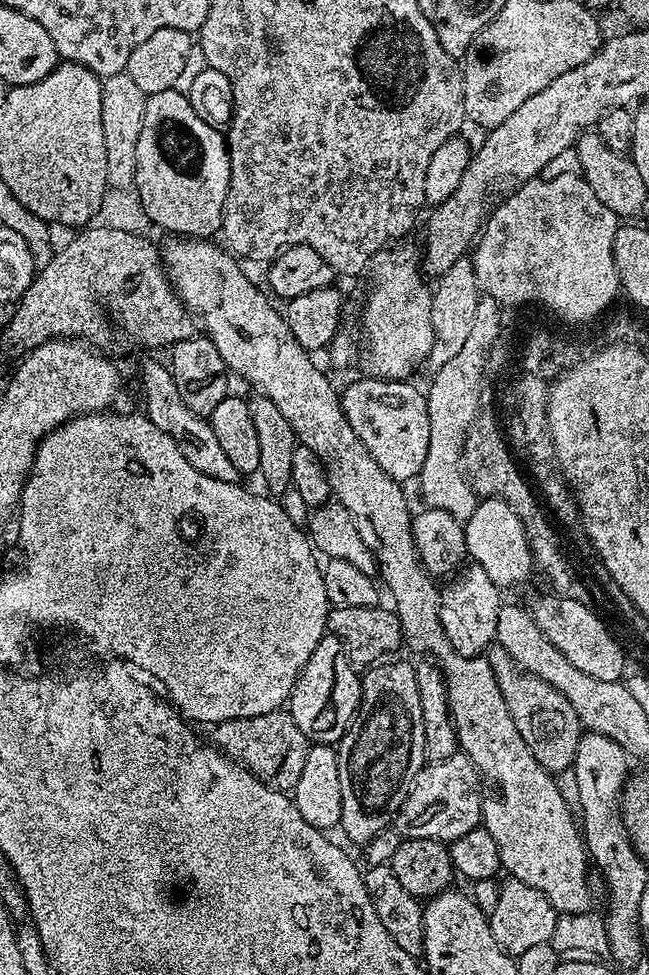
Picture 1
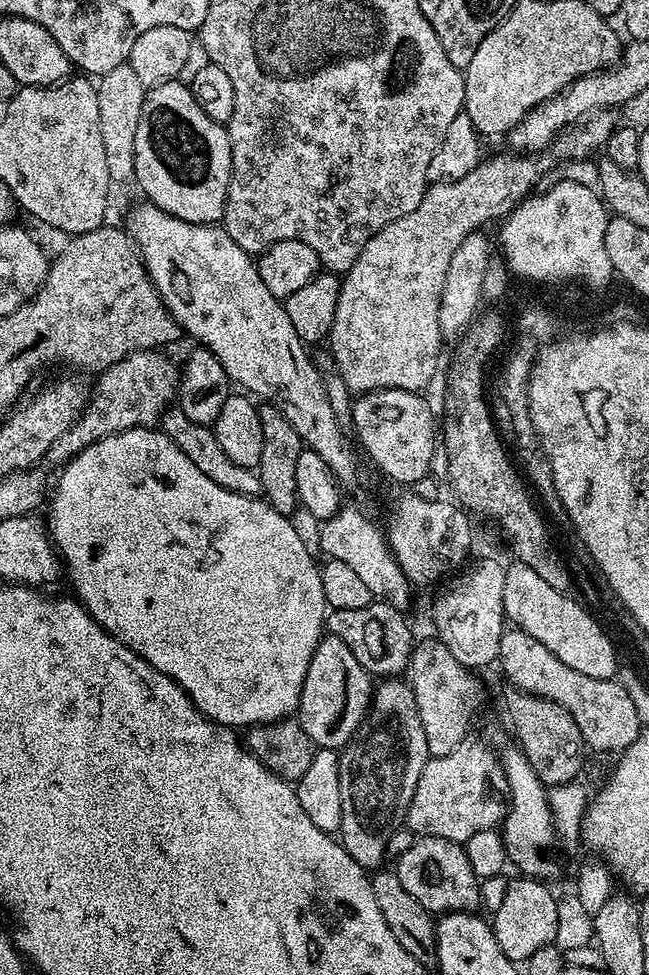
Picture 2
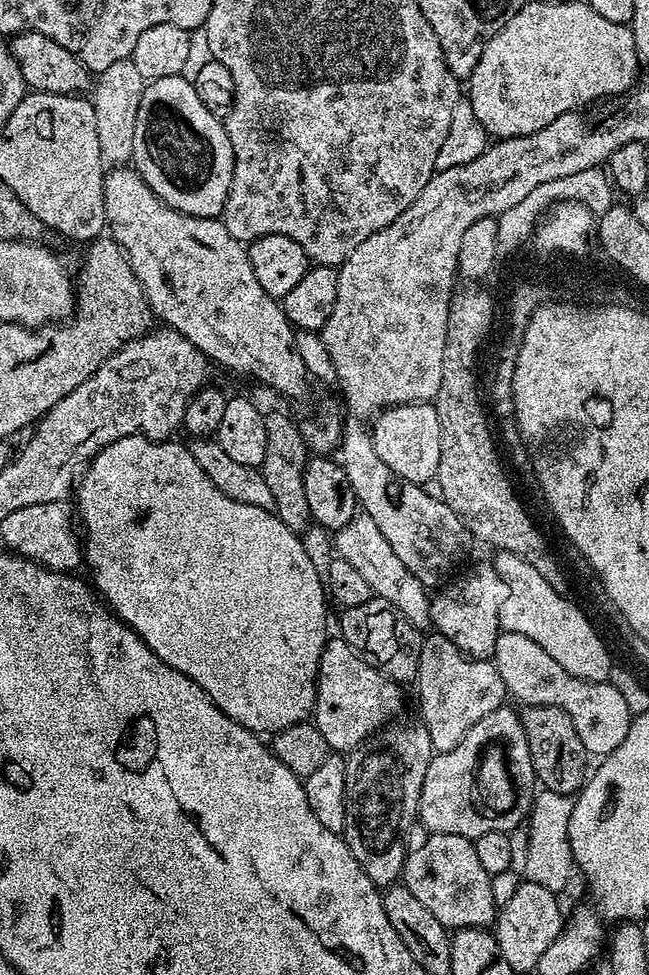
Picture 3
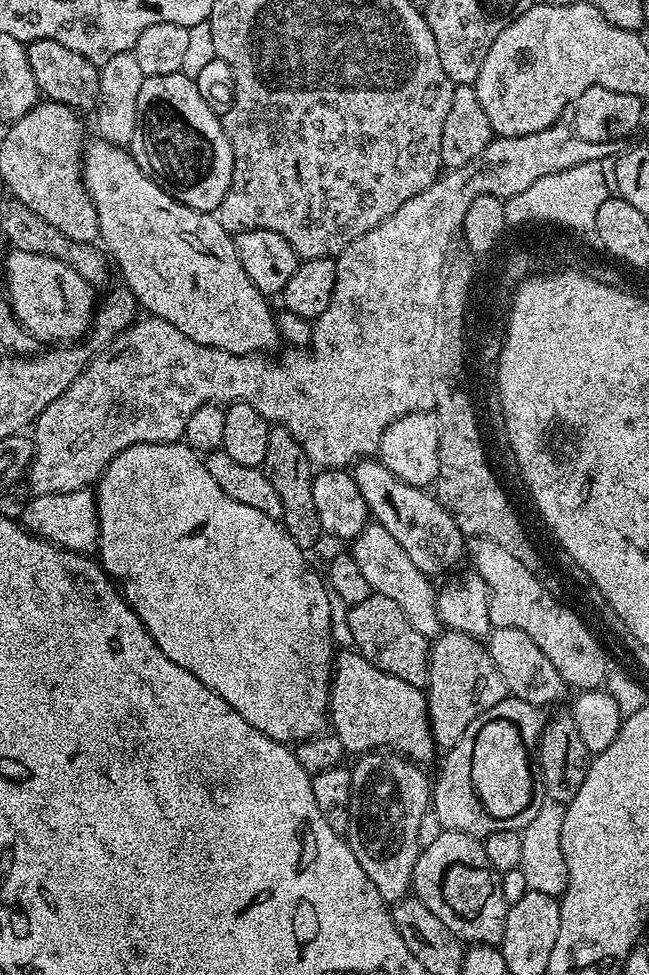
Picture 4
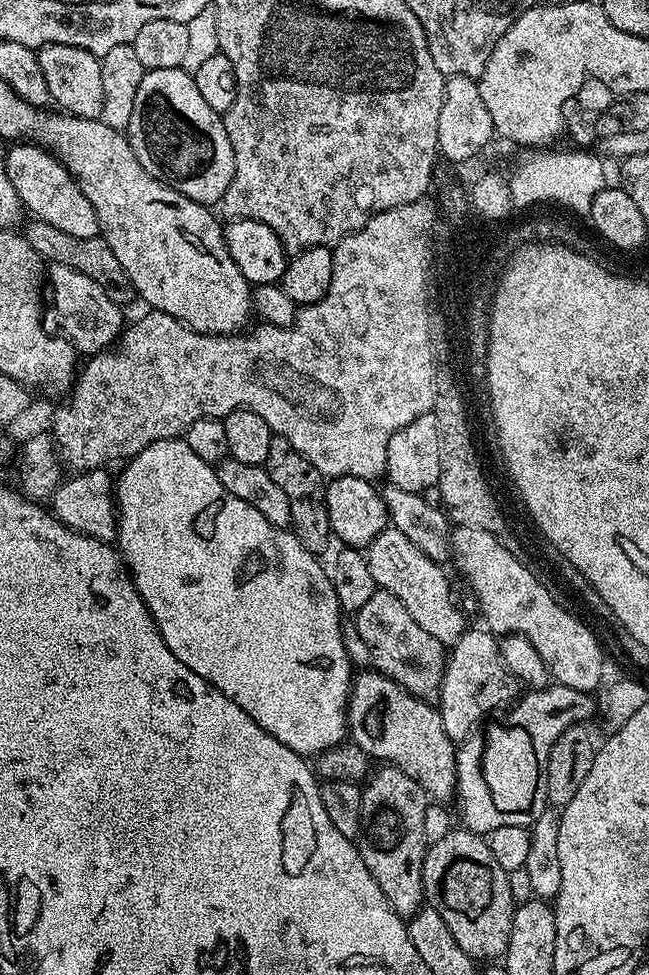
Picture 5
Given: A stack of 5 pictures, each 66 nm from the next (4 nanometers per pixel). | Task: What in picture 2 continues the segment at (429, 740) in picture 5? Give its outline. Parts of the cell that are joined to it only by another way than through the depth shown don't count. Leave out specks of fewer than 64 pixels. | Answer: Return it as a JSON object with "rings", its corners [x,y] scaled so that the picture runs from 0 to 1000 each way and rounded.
{"rings":[[[501,651],[484,667],[471,699],[465,704],[459,737],[465,749],[487,767],[529,768],[561,742],[573,720],[576,694],[545,675],[539,663],[527,654]]]}

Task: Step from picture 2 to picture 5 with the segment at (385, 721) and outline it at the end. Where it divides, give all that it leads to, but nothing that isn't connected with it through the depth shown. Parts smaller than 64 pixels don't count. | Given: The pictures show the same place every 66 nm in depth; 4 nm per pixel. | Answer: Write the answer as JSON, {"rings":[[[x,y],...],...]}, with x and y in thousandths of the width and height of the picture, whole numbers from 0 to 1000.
{"rings":[[[602,786],[581,788],[586,789],[565,797],[555,813],[555,879],[564,884],[564,892],[576,896],[582,913],[595,917],[595,925],[618,942],[632,942],[655,926],[650,884],[656,867],[650,839],[656,839],[663,817],[632,794],[619,794],[619,790]]]}

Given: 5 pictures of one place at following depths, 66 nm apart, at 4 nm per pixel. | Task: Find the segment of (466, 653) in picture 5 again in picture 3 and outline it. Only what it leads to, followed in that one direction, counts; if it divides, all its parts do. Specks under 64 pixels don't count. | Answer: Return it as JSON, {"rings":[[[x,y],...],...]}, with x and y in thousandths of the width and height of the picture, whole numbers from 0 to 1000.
{"rings":[[[655,651],[647,658],[647,678],[638,706],[647,709],[646,742],[663,753],[667,772],[692,771],[718,757],[718,749],[730,741],[743,741],[749,732],[778,725],[780,711],[773,691],[757,676],[727,676],[687,652]]]}

